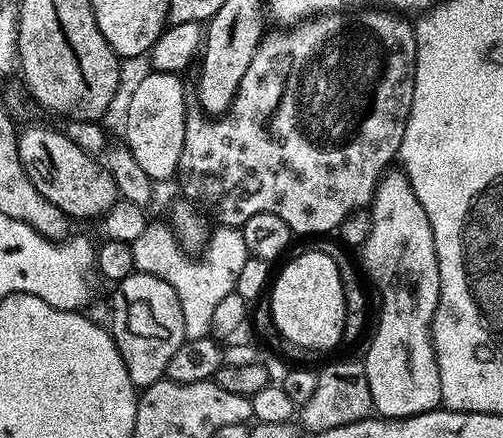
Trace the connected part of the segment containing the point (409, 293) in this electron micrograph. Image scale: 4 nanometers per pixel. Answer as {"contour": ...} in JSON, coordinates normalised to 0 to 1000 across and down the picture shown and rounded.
{"contour":[[[765,390],[763,400],[755,404],[755,418],[750,420],[748,436],[740,441],[736,534],[728,543],[720,568],[720,582],[724,582],[724,603],[720,594],[722,619],[728,623],[730,637],[734,642],[740,637],[748,646],[750,662],[755,664],[755,742],[750,744],[748,760],[740,767],[740,788],[734,790],[732,806],[720,815],[720,829],[728,845],[728,872],[736,872],[742,934],[763,954],[801,954],[807,950],[829,950],[841,941],[857,941],[873,934],[879,922],[875,911],[871,826],[867,824],[867,801],[859,788],[859,728],[863,726],[863,708],[875,687],[875,628],[871,626],[871,612],[877,603],[871,598],[867,573],[863,571],[863,534],[855,516],[855,498],[847,498],[847,479],[839,479],[839,461],[831,461],[831,452],[823,443],[823,434],[801,390],[779,390]]]}

